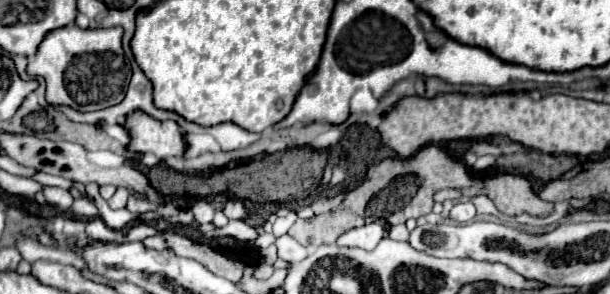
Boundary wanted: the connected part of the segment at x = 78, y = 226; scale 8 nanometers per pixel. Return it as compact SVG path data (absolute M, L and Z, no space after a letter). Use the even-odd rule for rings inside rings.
M67 219L64 228L64 233L77 237L77 245L79 245L79 247L83 247L85 243L89 243L89 237L86 236L85 232L85 226L85 223L81 220Z

